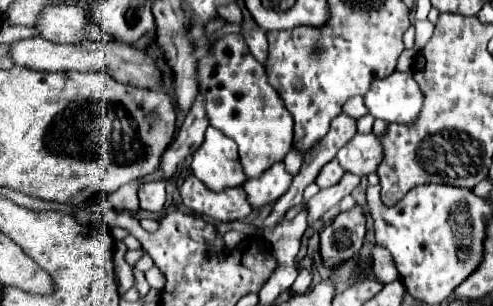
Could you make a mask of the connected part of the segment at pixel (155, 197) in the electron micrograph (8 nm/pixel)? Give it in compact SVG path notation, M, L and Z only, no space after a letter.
M154 180L138 188L138 200L140 208L150 212L160 212L164 208L166 192L164 192L164 180Z

